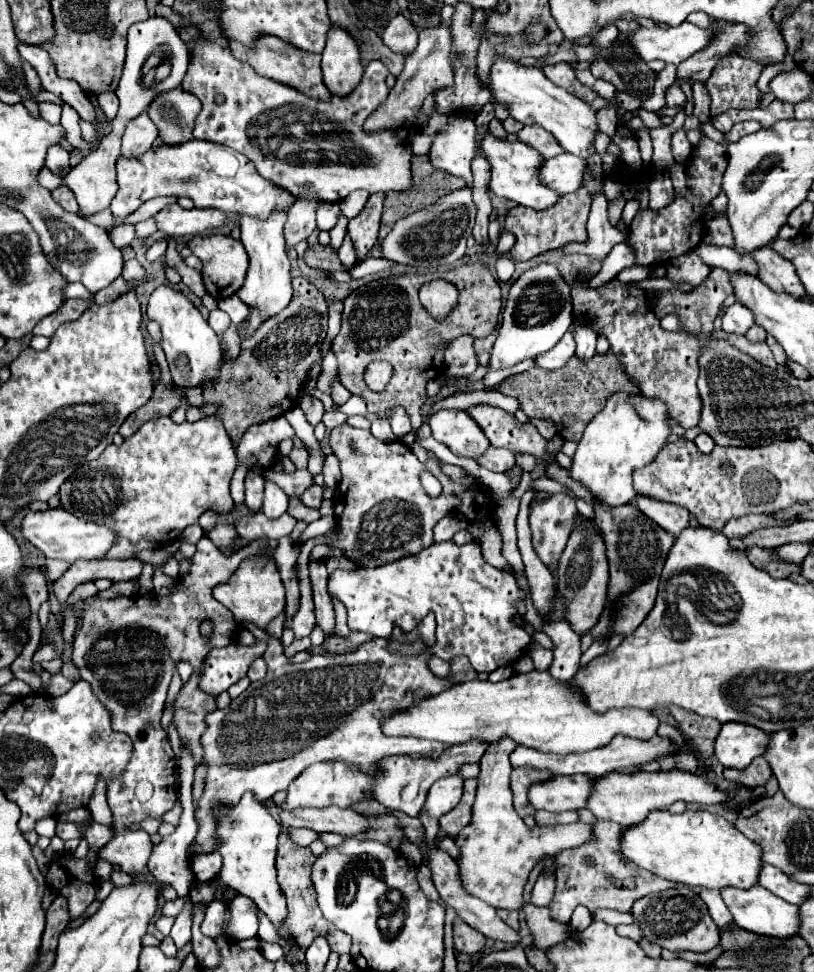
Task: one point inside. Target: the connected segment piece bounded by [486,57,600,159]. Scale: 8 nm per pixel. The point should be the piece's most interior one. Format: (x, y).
(533, 99)

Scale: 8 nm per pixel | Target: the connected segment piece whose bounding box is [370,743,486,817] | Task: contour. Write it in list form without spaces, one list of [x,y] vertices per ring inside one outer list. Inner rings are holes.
[[[464,743],[464,745],[456,745],[456,747],[446,747],[446,751],[436,761],[430,757],[408,757],[408,755],[382,759],[378,763],[378,775],[374,777],[370,795],[376,801],[380,801],[382,805],[386,805],[388,809],[396,809],[410,817],[418,817],[424,807],[432,781],[436,781],[444,775],[458,773],[458,769],[466,763],[478,763],[480,757],[484,755],[484,751],[486,751],[484,743]]]

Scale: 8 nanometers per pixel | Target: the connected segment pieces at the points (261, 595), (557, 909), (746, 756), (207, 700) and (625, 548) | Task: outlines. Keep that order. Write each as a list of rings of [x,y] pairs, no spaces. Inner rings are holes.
[[[260,555],[246,557],[240,563],[240,567],[234,571],[234,575],[226,583],[218,585],[212,591],[212,595],[216,601],[220,601],[224,607],[228,607],[234,613],[238,623],[254,623],[260,629],[266,629],[266,625],[286,607],[284,585],[276,569],[276,563],[272,559],[262,559]]]
[[[598,819],[594,825],[594,831],[596,831],[596,843],[584,843],[584,847],[566,849],[566,851],[556,855],[556,865],[558,865],[558,869],[556,869],[556,893],[554,893],[554,899],[548,907],[550,917],[554,921],[568,925],[572,911],[578,905],[584,905],[590,911],[590,915],[594,915],[596,909],[630,911],[638,899],[676,887],[674,881],[666,881],[666,879],[660,879],[656,875],[648,875],[648,871],[636,867],[634,863],[630,863],[622,855],[622,851],[620,851],[622,827],[618,823]],[[624,879],[634,879],[636,887],[634,889],[622,887],[620,881],[624,881]]]
[[[726,723],[716,739],[716,757],[724,767],[744,769],[768,749],[768,733],[744,723]]]
[[[202,669],[194,671],[190,681],[178,693],[174,723],[178,725],[178,733],[182,743],[192,751],[194,759],[200,763],[200,735],[204,733],[204,715],[216,709],[214,695],[198,689]]]
[[[552,463],[552,479],[556,479],[562,485],[570,487],[578,497],[582,497],[584,501],[594,505],[594,509],[596,509],[596,525],[600,527],[600,531],[604,535],[604,543],[606,543],[606,559],[608,559],[608,565],[610,565],[608,607],[606,607],[604,615],[600,617],[600,623],[596,623],[596,627],[582,637],[582,653],[584,653],[596,639],[602,639],[602,637],[610,635],[614,599],[618,599],[620,595],[628,593],[628,589],[638,587],[644,579],[660,575],[660,571],[664,567],[664,559],[666,559],[666,555],[668,555],[668,551],[670,551],[670,547],[674,543],[674,535],[664,531],[664,529],[660,529],[652,519],[642,515],[634,505],[600,507],[600,503],[596,503],[596,499],[592,499],[592,495],[588,495],[588,491],[584,491],[584,487],[576,487],[576,483],[572,483],[572,479],[568,479],[568,471],[558,467],[558,463]]]

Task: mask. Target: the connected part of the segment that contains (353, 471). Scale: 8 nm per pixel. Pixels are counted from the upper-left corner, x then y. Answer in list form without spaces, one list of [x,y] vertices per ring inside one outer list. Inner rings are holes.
[[[352,425],[332,429],[328,439],[342,471],[342,479],[334,495],[336,537],[330,543],[330,549],[342,549],[346,559],[356,561],[362,567],[366,567],[368,563],[374,563],[374,567],[392,563],[402,559],[404,555],[412,555],[416,551],[422,551],[424,547],[430,547],[430,543],[434,541],[432,527],[442,517],[456,511],[470,523],[484,523],[486,531],[480,537],[482,553],[492,553],[492,557],[486,557],[486,561],[496,569],[510,571],[512,575],[516,573],[502,557],[502,535],[494,523],[492,499],[486,495],[484,487],[472,473],[466,473],[466,481],[452,481],[442,473],[440,461],[436,457],[420,463],[406,443],[384,443],[374,439],[368,429],[356,429]],[[422,469],[428,469],[436,477],[442,477],[444,491],[438,499],[428,497],[420,487],[418,475]]]

